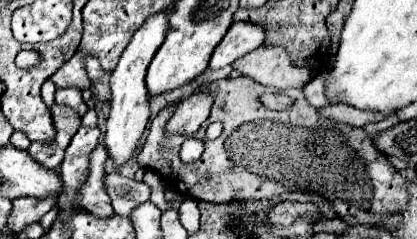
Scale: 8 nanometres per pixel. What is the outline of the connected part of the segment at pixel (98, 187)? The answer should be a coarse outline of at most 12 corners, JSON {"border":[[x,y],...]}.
{"border":[[98,145],[90,161],[90,179],[76,203],[96,217],[112,215],[104,185],[108,153]]}

